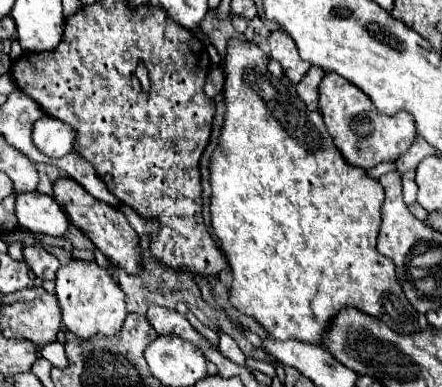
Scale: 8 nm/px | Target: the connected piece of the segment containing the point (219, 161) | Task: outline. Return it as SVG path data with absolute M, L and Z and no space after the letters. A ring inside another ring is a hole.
M230 40L226 58L222 62L224 72L226 72L226 84L224 84L224 98L226 98L226 122L220 134L218 148L212 154L210 162L210 184L212 184L212 198L210 198L210 210L212 210L212 226L216 236L220 238L222 250L230 262L232 270L232 288L230 288L230 304L246 316L252 316L264 330L274 336L274 340L300 340L306 344L316 344L320 346L324 342L326 328L334 314L338 314L342 308L356 308L368 316L380 318L388 328L394 332L402 334L412 334L418 332L418 312L414 312L412 304L406 300L394 272L394 262L386 256L382 256L376 250L376 238L378 238L378 228L380 228L380 208L384 202L384 188L378 184L376 178L370 178L368 172L362 168L354 168L342 160L342 154L338 152L338 146L334 144L334 138L328 134L322 114L320 112L310 112L306 104L298 104L300 100L294 98L270 72L268 72L268 56L250 42L238 42Z

